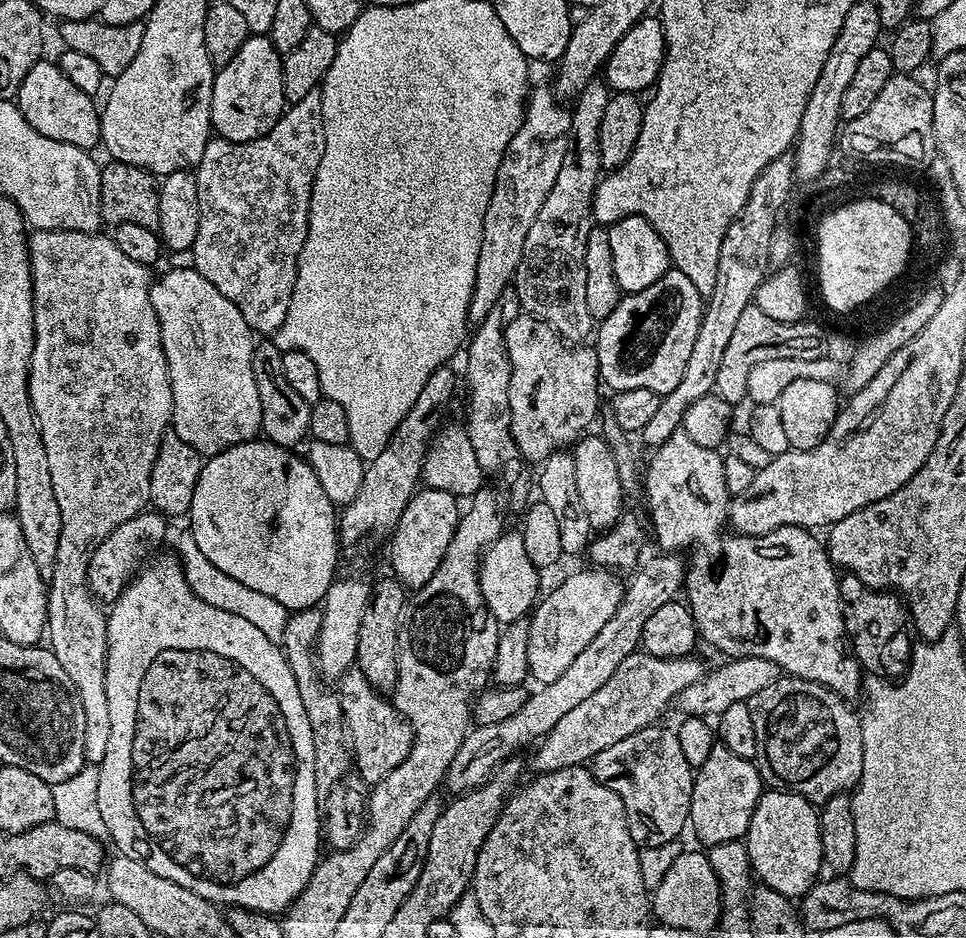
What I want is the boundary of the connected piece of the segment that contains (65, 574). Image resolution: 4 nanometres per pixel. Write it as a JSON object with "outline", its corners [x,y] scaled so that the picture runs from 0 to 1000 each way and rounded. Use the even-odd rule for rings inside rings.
{"outline":[[[37,245],[30,251],[29,254],[29,270],[31,271],[31,284],[33,285],[33,321],[35,322],[35,356],[37,364],[35,365],[35,377],[31,386],[31,399],[29,400],[29,415],[31,416],[31,429],[33,430],[33,439],[37,443],[37,455],[43,467],[43,475],[48,475],[48,488],[52,496],[52,511],[56,517],[56,531],[60,531],[60,548],[64,548],[64,567],[60,569],[60,595],[54,604],[54,612],[49,619],[50,628],[50,667],[48,671],[48,682],[52,688],[54,695],[60,700],[60,707],[64,709],[64,714],[68,714],[68,723],[77,739],[78,749],[81,752],[81,763],[85,769],[85,792],[87,795],[87,809],[92,816],[101,817],[106,812],[106,808],[110,808],[110,795],[114,791],[114,753],[110,749],[110,701],[112,700],[112,659],[107,648],[105,641],[100,640],[91,629],[91,594],[95,592],[95,587],[115,569],[122,561],[126,561],[126,557],[130,557],[135,552],[139,552],[144,546],[150,545],[154,541],[155,534],[155,505],[159,497],[159,488],[164,488],[164,475],[168,471],[168,463],[175,459],[178,450],[178,413],[176,412],[176,399],[174,398],[174,387],[172,386],[172,377],[168,369],[168,356],[166,355],[166,344],[161,338],[159,326],[155,322],[155,309],[159,302],[159,294],[156,294],[154,283],[138,279],[135,275],[130,275],[130,271],[126,271],[126,267],[122,267],[122,262],[118,259],[115,251],[105,249],[104,247],[73,247],[72,245]]]}

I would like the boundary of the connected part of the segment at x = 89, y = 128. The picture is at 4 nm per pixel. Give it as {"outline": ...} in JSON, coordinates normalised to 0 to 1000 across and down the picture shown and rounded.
{"outline":[[[42,62],[27,79],[21,88],[21,97],[14,103],[20,111],[27,130],[39,139],[39,143],[48,143],[48,147],[56,147],[60,151],[68,151],[72,156],[81,156],[88,160],[95,160],[105,152],[104,119],[101,111],[90,98],[81,96],[72,83],[64,79],[59,67]]]}

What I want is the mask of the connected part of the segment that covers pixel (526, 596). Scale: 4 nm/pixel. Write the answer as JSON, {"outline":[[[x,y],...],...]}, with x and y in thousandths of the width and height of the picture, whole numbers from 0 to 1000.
{"outline":[[[519,570],[497,594],[497,628],[505,647],[505,654],[514,665],[525,667],[541,660],[556,643],[555,630],[559,627],[560,611],[545,595],[541,570]]]}

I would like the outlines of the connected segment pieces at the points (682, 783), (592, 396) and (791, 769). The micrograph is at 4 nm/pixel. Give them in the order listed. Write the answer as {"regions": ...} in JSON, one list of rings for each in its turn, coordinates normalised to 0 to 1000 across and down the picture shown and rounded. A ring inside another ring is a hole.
{"regions":[[[[674,774],[663,777],[642,791],[627,795],[627,800],[614,806],[611,811],[611,822],[617,832],[623,834],[631,842],[636,842],[640,851],[644,851],[648,859],[652,889],[663,904],[685,902],[689,898],[701,894],[705,890],[703,887],[707,883],[711,884],[714,878],[718,820],[714,817],[714,812],[710,812],[706,804],[706,795],[702,795],[699,779],[695,775],[693,777],[683,775]]],[[[546,335],[531,337],[524,348],[522,359],[530,391],[530,473],[543,491],[562,493],[575,482],[595,474],[612,457],[609,455],[621,435],[621,414],[623,415],[617,373],[613,369],[593,369],[569,346]]],[[[810,719],[772,749],[787,788],[781,813],[796,841],[813,840],[851,859],[859,851],[881,845],[890,835],[894,807],[890,763],[882,760],[875,743],[847,727]]]]}

